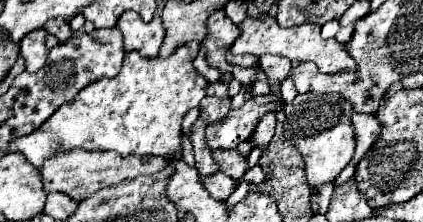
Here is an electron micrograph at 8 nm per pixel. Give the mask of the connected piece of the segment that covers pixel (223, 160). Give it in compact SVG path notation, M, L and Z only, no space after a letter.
M225 150L225 152L213 152L213 158L219 162L221 172L227 176L233 176L235 180L241 180L245 172L249 170L247 158L241 156L237 150Z

